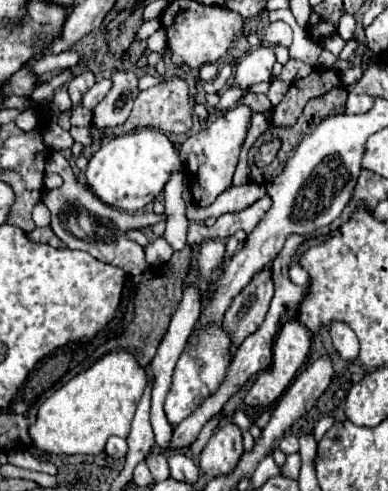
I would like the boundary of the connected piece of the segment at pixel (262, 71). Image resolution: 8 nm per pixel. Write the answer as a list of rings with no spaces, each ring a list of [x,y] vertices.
[[[269,45],[253,49],[237,65],[237,71],[235,71],[235,77],[233,77],[233,85],[243,89],[243,91],[249,91],[253,85],[257,85],[261,81],[269,81],[273,63],[275,63],[275,55],[273,55],[273,49]]]

